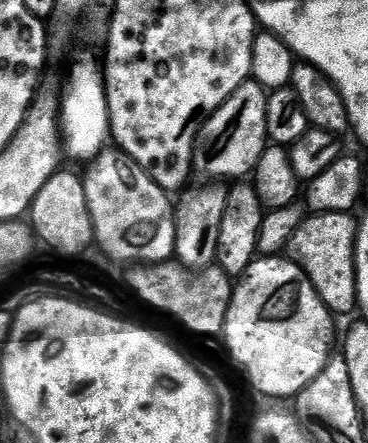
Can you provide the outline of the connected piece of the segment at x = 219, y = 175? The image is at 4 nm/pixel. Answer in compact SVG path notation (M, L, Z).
M245 81L236 92L208 118L208 129L214 132L214 153L206 157L202 165L203 182L226 183L237 182L251 176L260 159L260 155L268 148L268 103L267 90L257 81Z

